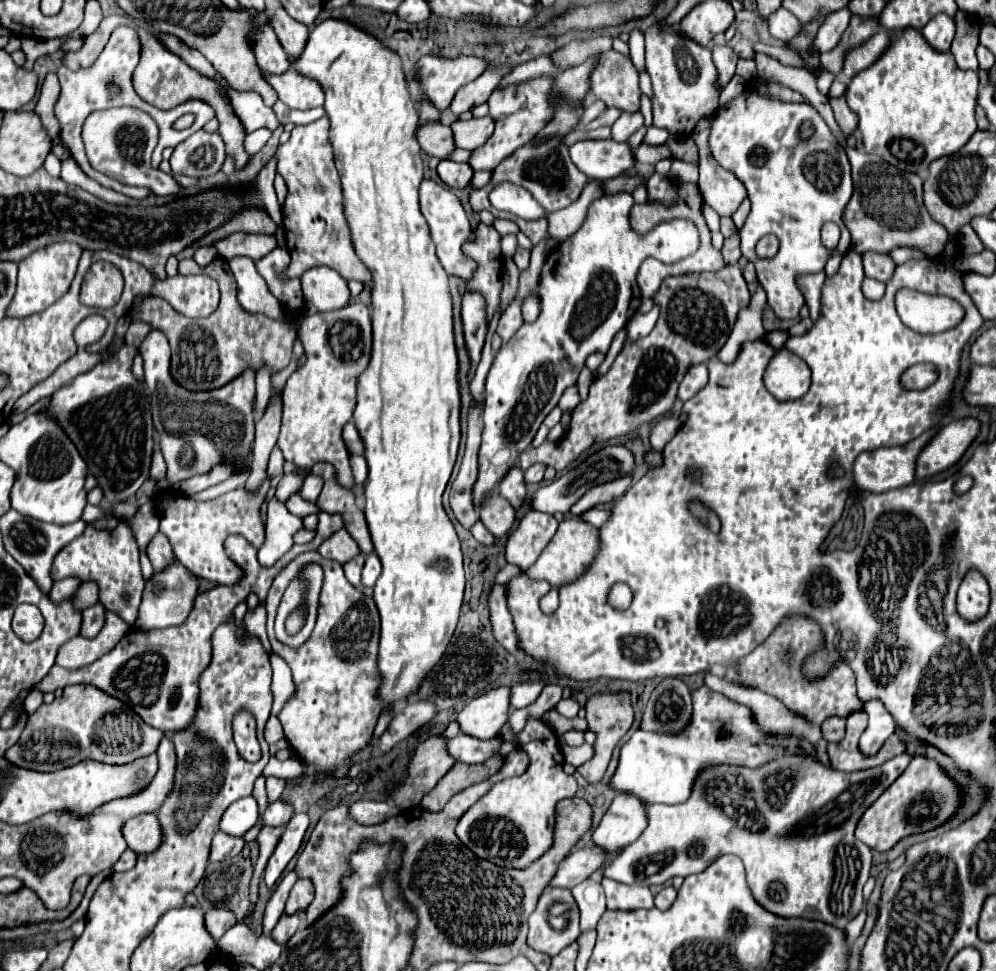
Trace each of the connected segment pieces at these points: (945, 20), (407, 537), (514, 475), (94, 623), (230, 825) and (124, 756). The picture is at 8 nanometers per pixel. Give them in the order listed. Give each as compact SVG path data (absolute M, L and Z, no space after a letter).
M937 14L927 22L927 26L921 30L925 40L939 52L949 52L953 36L955 36L955 22L947 14Z
M329 18L311 30L305 50L297 58L289 56L289 62L299 74L315 78L325 92L325 112L331 120L329 138L335 150L335 168L341 178L345 218L351 230L355 254L373 276L371 360L357 380L357 408L353 412L353 422L363 440L363 456L369 466L365 480L365 518L375 552L383 564L373 594L381 614L379 698L385 704L395 704L397 700L407 698L411 690L419 686L419 678L423 678L423 674L427 674L443 656L457 626L467 582L461 542L441 504L461 440L461 396L457 382L459 358L453 336L449 276L443 266L439 266L429 226L419 210L417 192L423 180L423 160L415 140L419 116L403 80L403 64L399 58L395 58L391 50L383 50L375 38L359 34L355 26Z
M515 464L497 484L499 494L503 494L513 508L523 506L525 498L527 498L527 490L525 490L525 482L523 482L523 470L519 468L519 464Z
M97 602L95 606L83 610L81 614L81 630L79 630L79 636L83 638L95 638L101 630L101 626L105 624L105 608L101 602Z
M247 796L233 802L225 810L219 822L219 830L231 836L243 836L247 828L251 828L255 822L257 822L257 800L255 796Z
M67 686L55 702L41 704L37 712L29 714L19 742L5 756L15 766L39 772L63 770L81 760L127 764L155 752L159 738L163 738L161 730L145 724L139 714L109 694L103 694L103 690L95 686Z

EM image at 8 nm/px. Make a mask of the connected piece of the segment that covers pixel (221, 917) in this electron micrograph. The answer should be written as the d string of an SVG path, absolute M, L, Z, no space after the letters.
M207 910L205 912L205 928L215 940L219 940L235 924L237 920L231 910Z

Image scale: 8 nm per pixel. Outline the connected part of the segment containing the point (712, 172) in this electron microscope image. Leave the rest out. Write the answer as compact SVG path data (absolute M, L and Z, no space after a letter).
M703 122L703 126L699 126L695 134L691 134L701 156L699 190L703 200L707 200L717 210L719 216L731 216L739 208L739 204L747 198L747 188L735 174L723 170L715 160L709 160L707 154L709 126L711 122Z

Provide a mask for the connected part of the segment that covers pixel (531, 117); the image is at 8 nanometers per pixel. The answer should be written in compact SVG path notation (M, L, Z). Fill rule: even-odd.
M537 78L527 84L507 88L507 90L495 90L487 102L489 116L495 120L495 132L481 148L471 152L471 158L467 164L473 170L489 170L491 172L503 158L507 158L507 154L513 154L519 146L531 142L531 138L539 130L543 130L545 122L551 120L551 112L553 112L553 106L549 102L551 86L553 84L549 82L549 78Z

